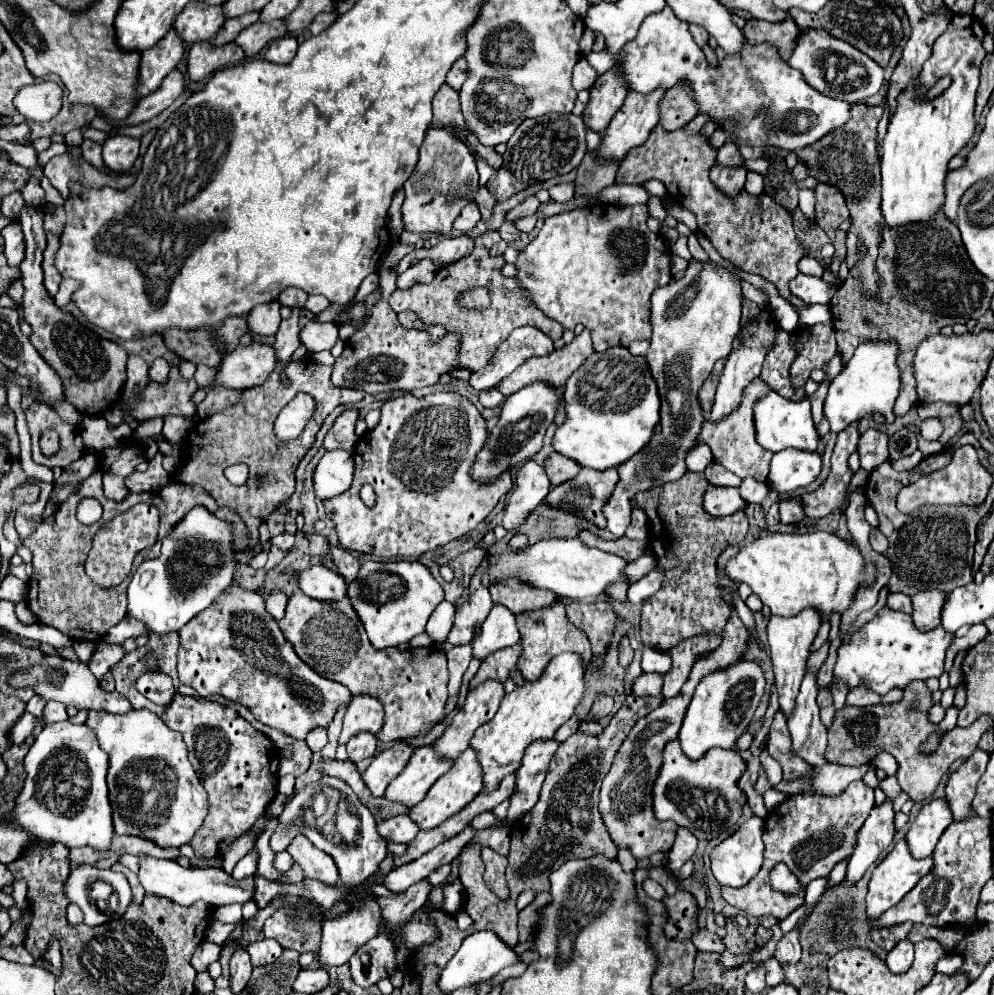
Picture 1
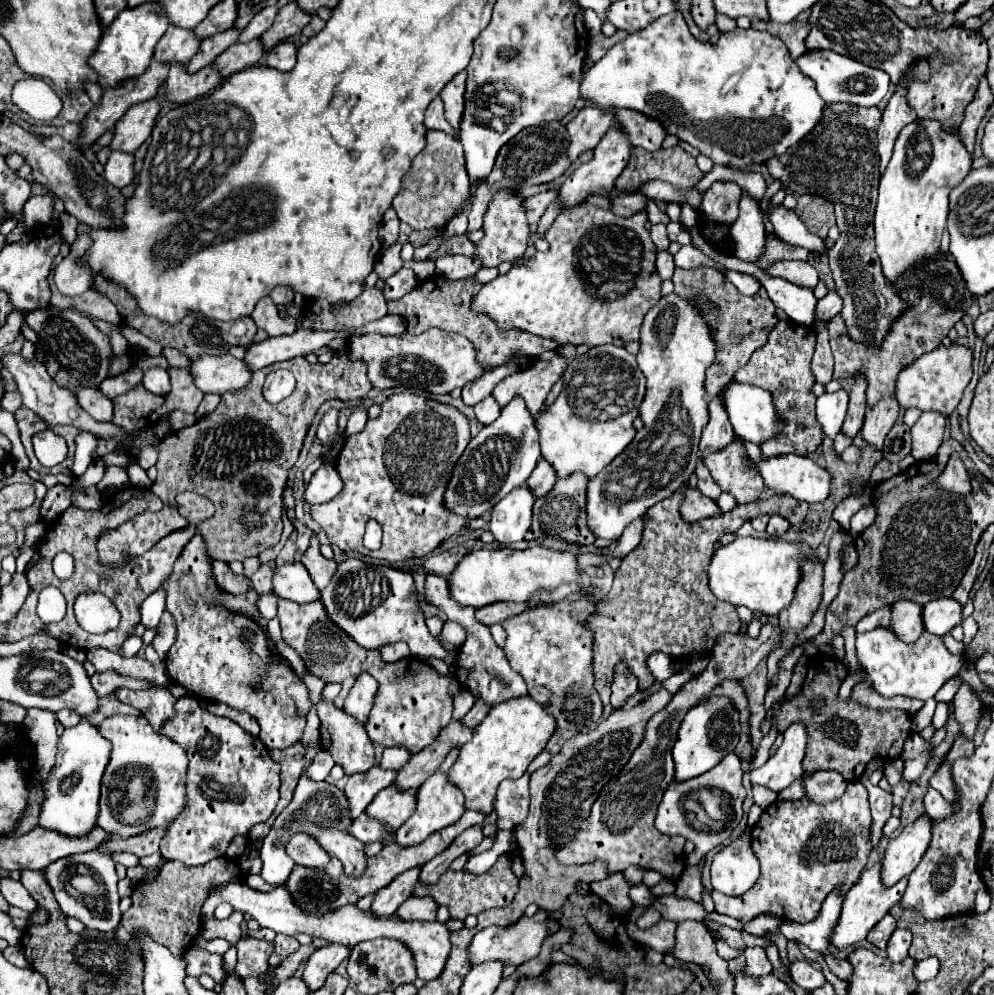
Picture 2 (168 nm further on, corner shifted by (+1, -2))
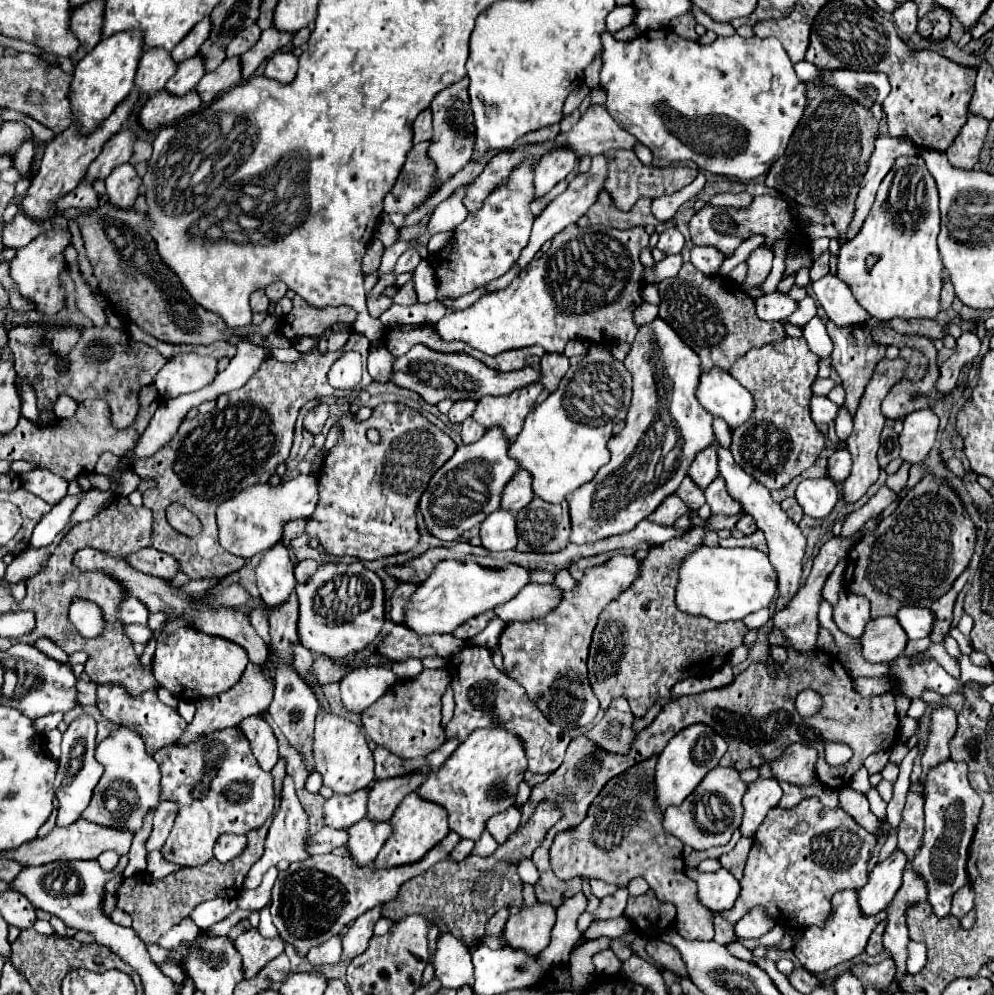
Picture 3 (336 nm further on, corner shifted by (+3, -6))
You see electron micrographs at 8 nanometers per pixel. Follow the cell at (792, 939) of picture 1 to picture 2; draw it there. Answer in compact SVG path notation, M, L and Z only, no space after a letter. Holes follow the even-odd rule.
M754 946L754 948L746 948L746 968L744 974L750 978L760 978L772 972L772 962L768 960L764 948Z

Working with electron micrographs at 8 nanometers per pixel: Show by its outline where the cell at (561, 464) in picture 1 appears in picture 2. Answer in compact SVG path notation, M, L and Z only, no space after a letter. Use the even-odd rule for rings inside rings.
M542 458L536 464L536 468L534 468L534 472L532 472L530 480L528 480L528 486L532 488L532 492L536 496L544 496L544 494L548 494L548 490L552 490L556 480L558 480L556 470L552 470L552 466L548 466L548 462Z

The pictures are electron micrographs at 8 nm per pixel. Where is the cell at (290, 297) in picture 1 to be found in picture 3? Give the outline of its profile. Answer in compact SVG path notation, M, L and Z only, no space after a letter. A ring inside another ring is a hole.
M272 282L270 286L266 286L264 288L264 292L266 292L266 296L272 300L272 302L278 302L284 294L286 294L286 284L284 282Z

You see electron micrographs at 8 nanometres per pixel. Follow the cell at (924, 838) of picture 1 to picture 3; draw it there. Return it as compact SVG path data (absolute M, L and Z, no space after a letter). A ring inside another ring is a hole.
M892 852L888 860L876 864L868 876L868 884L858 890L858 904L862 914L876 916L886 910L894 894L902 884L902 872L906 866L906 856L902 852Z

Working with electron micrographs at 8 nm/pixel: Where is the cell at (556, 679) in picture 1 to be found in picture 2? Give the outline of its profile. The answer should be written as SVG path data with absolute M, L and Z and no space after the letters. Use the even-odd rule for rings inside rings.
M532 696L510 698L494 706L480 726L476 726L474 738L460 748L460 756L450 770L450 782L464 792L468 810L492 812L500 782L506 778L520 778L528 764L544 750L556 730L556 718L548 708L548 702L540 704Z

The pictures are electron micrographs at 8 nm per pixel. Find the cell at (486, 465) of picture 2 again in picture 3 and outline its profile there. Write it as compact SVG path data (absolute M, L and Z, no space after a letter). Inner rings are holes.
M492 428L486 430L478 442L456 448L454 456L430 478L418 504L430 536L438 540L456 540L500 508L500 494L520 468L518 462L508 456L508 446L508 438L498 428Z

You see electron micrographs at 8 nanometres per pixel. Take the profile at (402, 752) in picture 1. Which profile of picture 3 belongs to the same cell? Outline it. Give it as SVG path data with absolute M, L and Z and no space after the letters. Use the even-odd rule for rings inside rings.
M358 790L354 794L334 794L324 804L324 824L334 830L346 830L354 822L366 816L368 790Z

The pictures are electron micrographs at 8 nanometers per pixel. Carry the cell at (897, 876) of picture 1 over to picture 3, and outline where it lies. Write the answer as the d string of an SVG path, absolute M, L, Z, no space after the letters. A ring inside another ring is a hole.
M856 890L838 892L832 898L832 912L830 912L830 916L826 920L826 926L822 930L818 926L806 928L802 940L794 948L794 956L798 958L798 962L802 964L804 970L818 976L818 974L830 970L832 966L858 956L866 948L866 942L868 942L874 926L878 922L882 922L884 918L886 918L886 912L880 912L878 916L870 916L870 918L864 916L858 910L858 894L856 894Z

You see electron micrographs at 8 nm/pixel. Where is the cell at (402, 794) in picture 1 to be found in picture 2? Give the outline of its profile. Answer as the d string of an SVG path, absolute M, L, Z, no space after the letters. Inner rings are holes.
M388 786L378 792L378 796L366 808L366 814L384 822L388 828L398 830L416 808L416 790L418 788L396 790L396 786Z

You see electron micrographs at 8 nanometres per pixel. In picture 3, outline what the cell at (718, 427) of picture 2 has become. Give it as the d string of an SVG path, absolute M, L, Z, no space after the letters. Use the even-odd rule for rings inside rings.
M714 446L702 450L696 460L692 462L692 466L688 468L686 476L702 490L706 490L706 486L718 476L718 458L716 458L716 450Z

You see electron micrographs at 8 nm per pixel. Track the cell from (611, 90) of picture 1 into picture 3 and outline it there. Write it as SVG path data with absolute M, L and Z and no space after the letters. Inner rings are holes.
M554 150L546 154L534 172L534 198L548 194L560 180L564 180L576 164L576 156L570 150Z

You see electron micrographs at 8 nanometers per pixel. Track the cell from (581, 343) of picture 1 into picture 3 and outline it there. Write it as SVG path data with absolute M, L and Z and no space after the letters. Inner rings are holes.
M536 382L512 392L510 396L486 396L478 402L472 420L482 424L486 430L498 426L502 432L506 432L508 440L514 440L520 434L524 418L532 410L540 392L542 382Z

